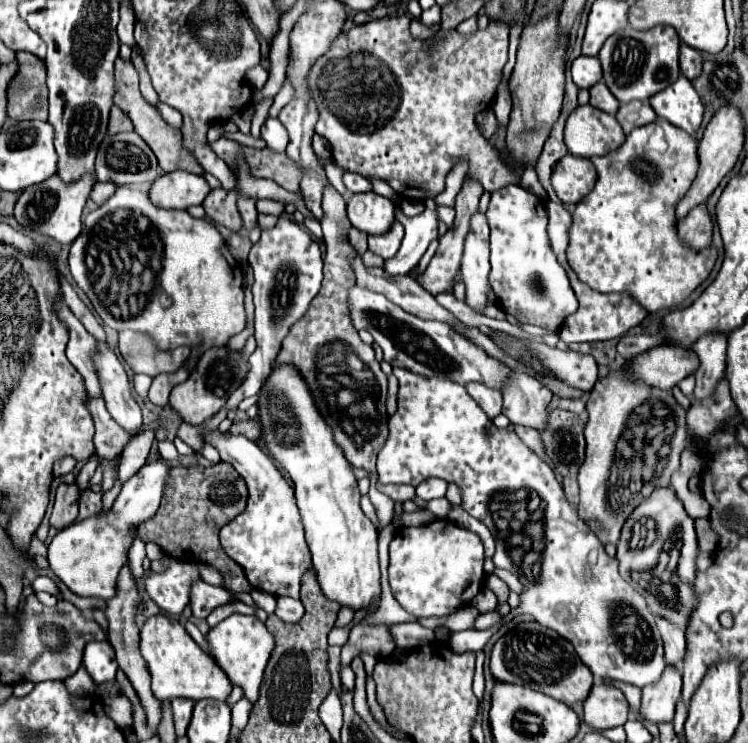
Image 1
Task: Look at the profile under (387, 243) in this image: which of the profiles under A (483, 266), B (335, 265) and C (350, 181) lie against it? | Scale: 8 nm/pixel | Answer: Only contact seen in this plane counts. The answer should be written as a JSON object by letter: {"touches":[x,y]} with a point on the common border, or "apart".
{"A":"apart","B":"apart","C":"apart"}

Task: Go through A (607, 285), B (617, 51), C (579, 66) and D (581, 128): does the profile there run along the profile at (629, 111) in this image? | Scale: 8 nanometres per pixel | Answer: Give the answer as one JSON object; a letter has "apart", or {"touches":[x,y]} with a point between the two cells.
{"A":{"touches":[638,127]},"B":{"touches":[632,100]},"C":"apart","D":{"touches":[620,125]}}

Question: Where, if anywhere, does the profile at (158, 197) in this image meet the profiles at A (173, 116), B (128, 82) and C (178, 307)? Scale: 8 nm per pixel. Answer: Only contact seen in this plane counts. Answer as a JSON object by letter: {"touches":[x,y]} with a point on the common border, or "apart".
{"A":"apart","B":{"touches":[184,171]},"C":{"touches":[164,208]}}

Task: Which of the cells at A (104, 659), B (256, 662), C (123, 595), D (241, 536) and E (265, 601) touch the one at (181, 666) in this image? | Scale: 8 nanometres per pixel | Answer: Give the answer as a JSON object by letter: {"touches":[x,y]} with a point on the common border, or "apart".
{"A":"apart","B":{"touches":[221,668]},"C":{"touches":[146,667]},"D":"apart","E":"apart"}

